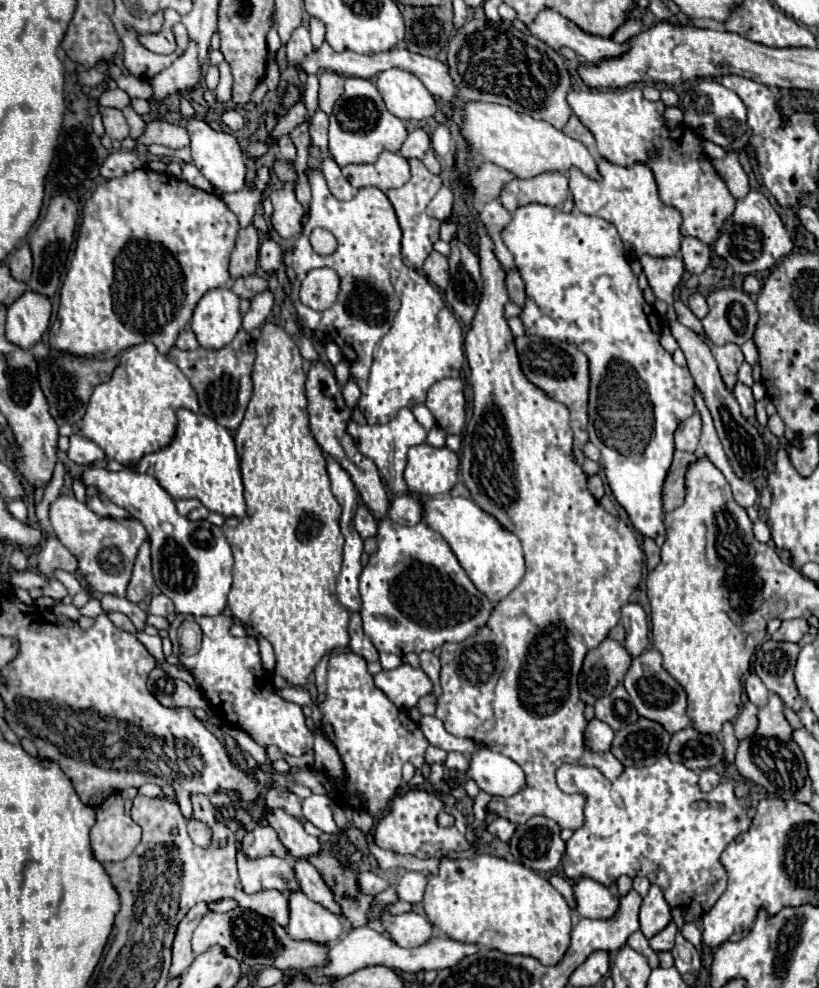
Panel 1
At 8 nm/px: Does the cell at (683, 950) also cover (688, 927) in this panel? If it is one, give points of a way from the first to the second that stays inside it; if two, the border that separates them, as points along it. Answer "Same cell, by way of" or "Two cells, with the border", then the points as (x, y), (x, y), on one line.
Two cells, with the border (681, 932), (681, 934), (683, 934), (683, 936), (689, 942), (691, 942), (691, 944), (694, 944), (697, 947), (698, 951), (702, 952)

